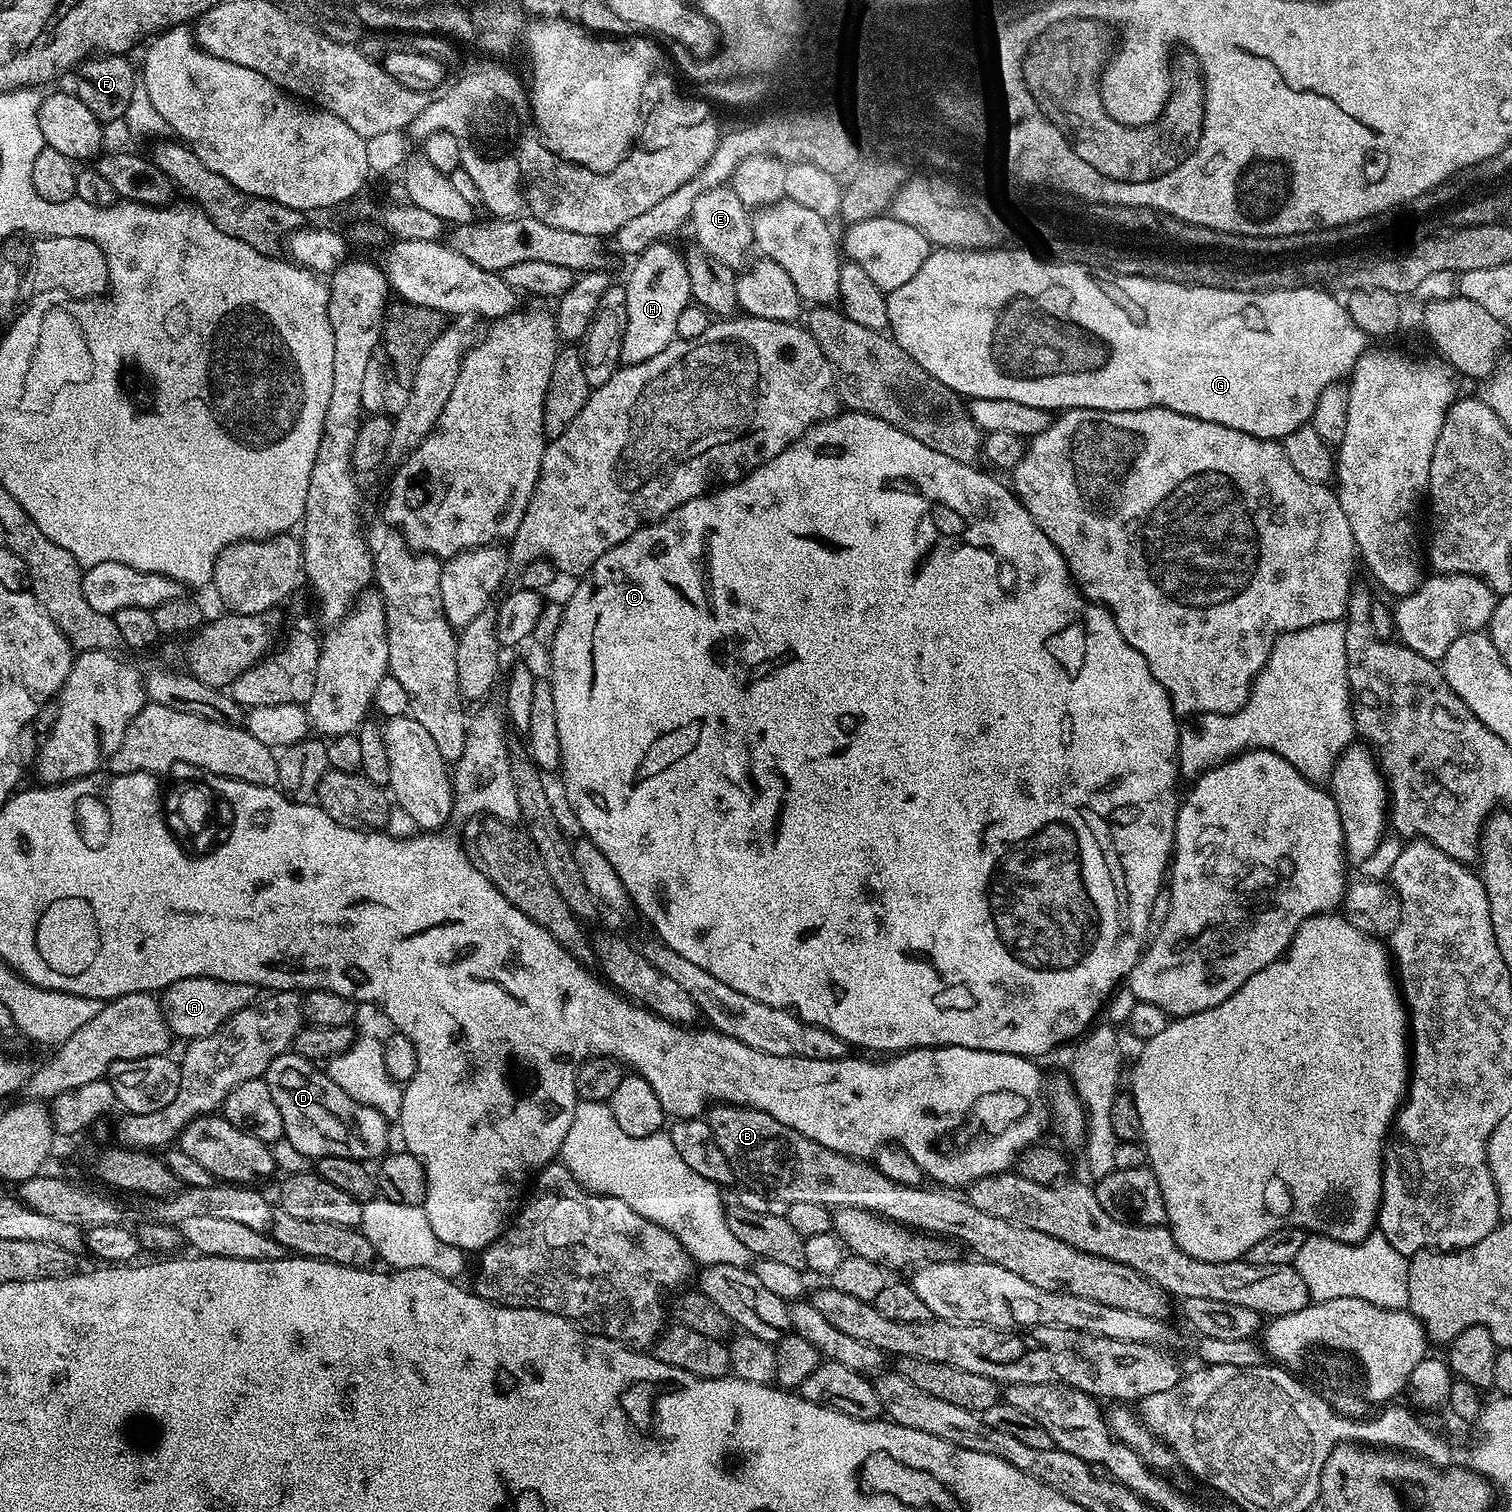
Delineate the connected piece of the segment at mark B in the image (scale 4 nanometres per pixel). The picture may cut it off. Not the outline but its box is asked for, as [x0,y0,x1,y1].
[706,1102,1173,1320]

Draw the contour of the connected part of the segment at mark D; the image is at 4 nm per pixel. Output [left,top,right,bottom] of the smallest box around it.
[262,1050,390,1162]

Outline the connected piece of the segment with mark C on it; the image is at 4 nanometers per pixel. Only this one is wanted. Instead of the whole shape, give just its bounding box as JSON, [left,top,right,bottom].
[550,410,1180,1058]

